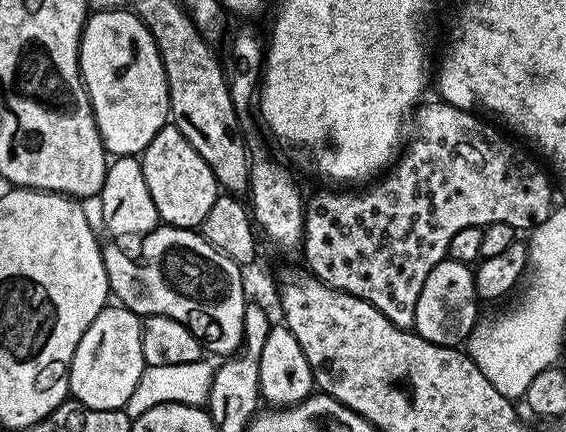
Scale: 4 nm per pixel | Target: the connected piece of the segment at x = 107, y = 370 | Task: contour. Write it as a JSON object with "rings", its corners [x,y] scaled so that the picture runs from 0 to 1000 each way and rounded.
{"rings":[[[187,706],[161,743],[122,847],[122,910],[134,931],[177,951],[212,951],[239,910],[260,847],[249,787],[251,731],[212,706]]]}

